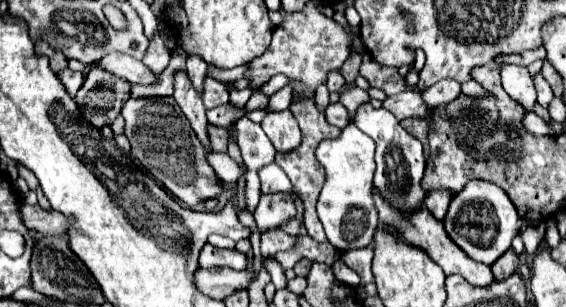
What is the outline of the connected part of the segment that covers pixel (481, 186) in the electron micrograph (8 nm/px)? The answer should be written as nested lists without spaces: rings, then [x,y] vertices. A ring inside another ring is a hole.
[[[470,180],[460,194],[452,196],[444,226],[448,236],[472,260],[482,264],[494,264],[510,248],[514,236],[520,232],[522,220],[504,190],[488,180]]]

